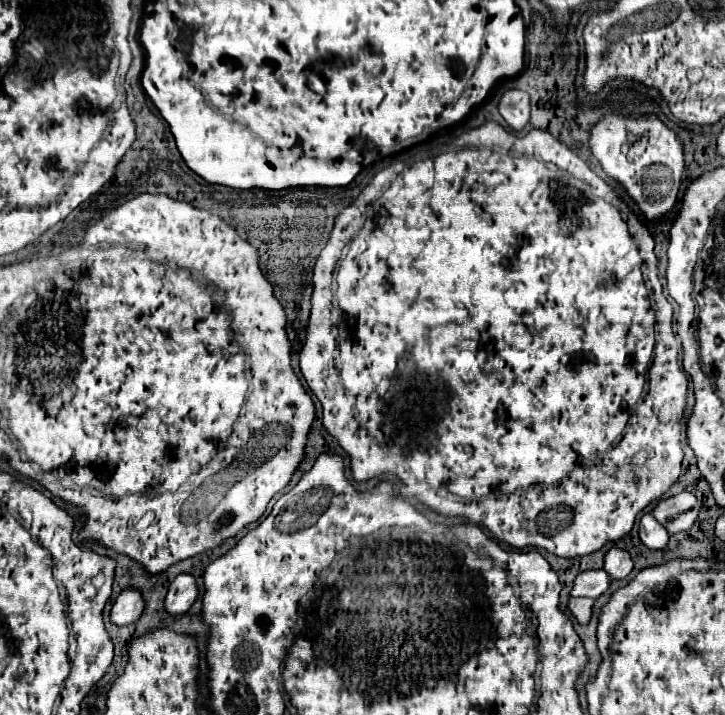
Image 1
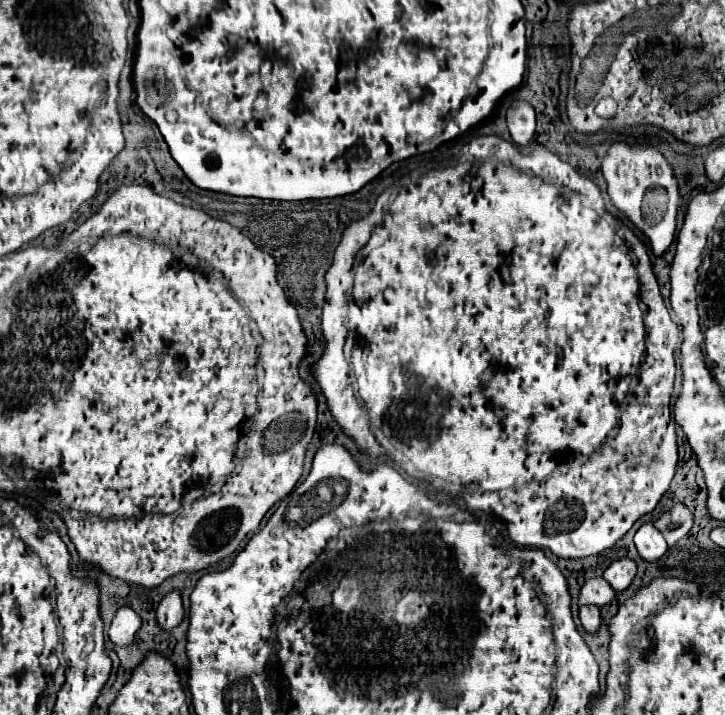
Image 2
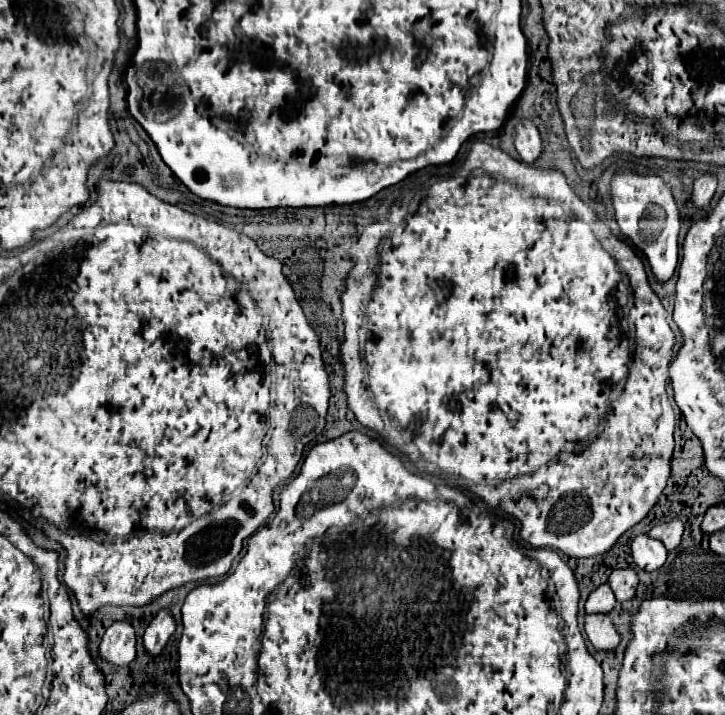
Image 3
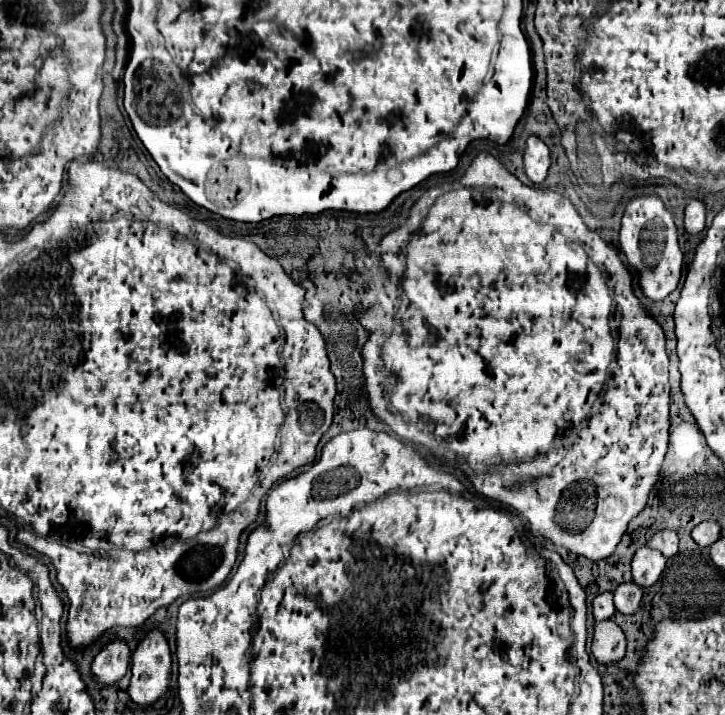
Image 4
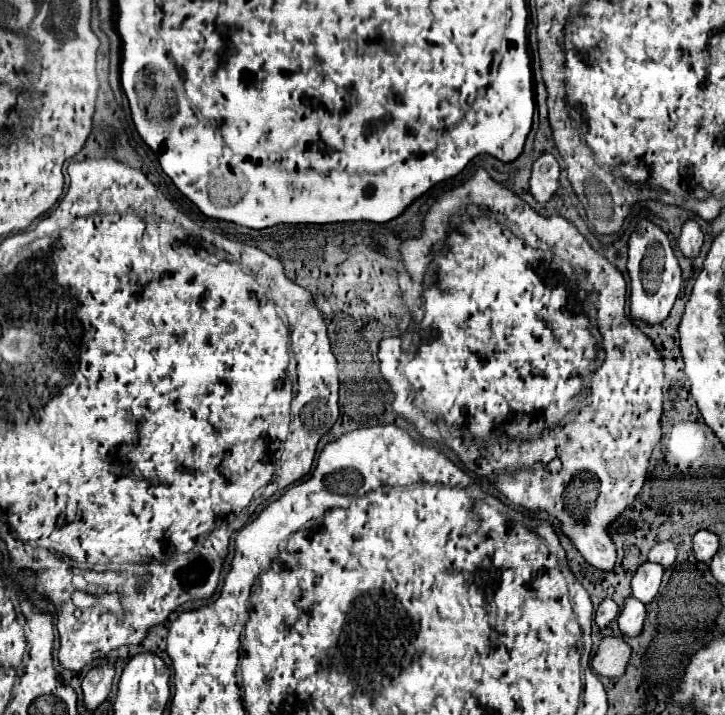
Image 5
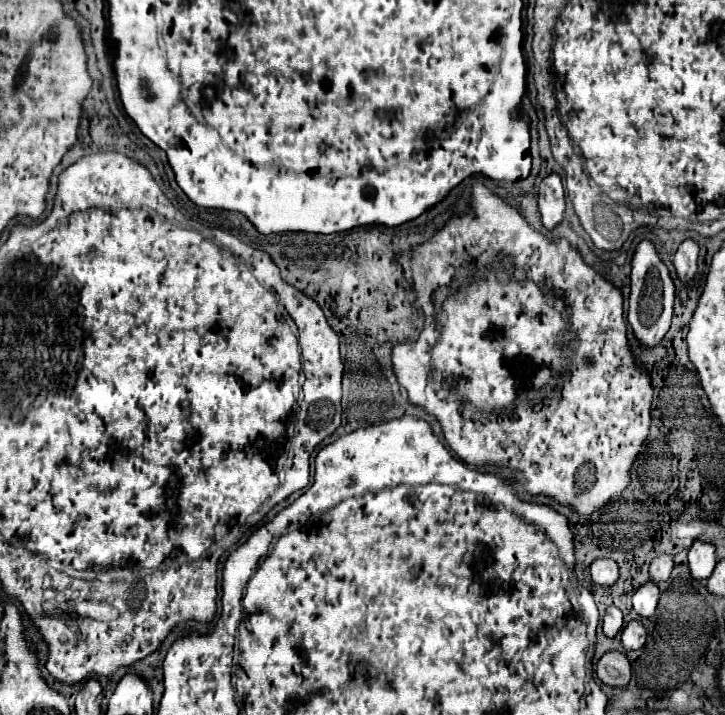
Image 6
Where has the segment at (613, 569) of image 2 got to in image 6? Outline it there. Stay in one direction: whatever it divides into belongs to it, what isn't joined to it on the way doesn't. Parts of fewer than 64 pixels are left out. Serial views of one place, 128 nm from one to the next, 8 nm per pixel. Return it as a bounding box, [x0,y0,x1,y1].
[622,620,646,652]

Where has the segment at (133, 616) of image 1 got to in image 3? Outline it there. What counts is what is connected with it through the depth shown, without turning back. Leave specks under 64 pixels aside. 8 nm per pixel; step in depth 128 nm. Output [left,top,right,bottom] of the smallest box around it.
[100,622,136,666]

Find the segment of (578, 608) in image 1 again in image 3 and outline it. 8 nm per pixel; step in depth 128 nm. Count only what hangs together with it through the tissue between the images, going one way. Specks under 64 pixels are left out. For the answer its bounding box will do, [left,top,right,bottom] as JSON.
[584,614,622,652]

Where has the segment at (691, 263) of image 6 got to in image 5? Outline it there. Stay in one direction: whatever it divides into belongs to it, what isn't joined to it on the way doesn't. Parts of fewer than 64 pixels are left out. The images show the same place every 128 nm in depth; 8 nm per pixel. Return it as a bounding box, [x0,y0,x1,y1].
[678,220,704,258]

